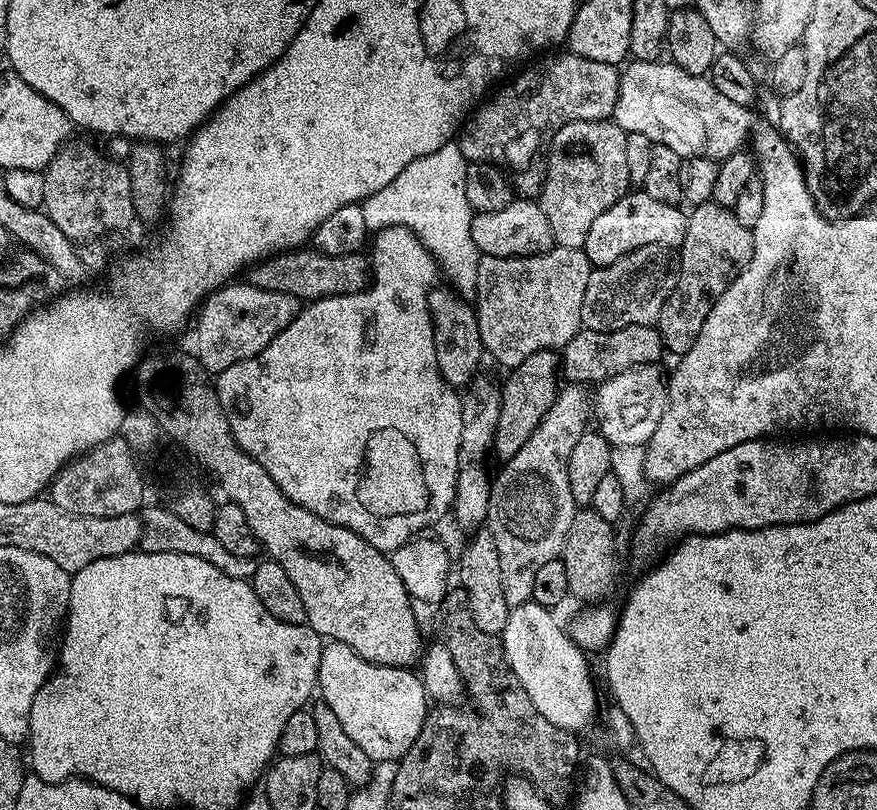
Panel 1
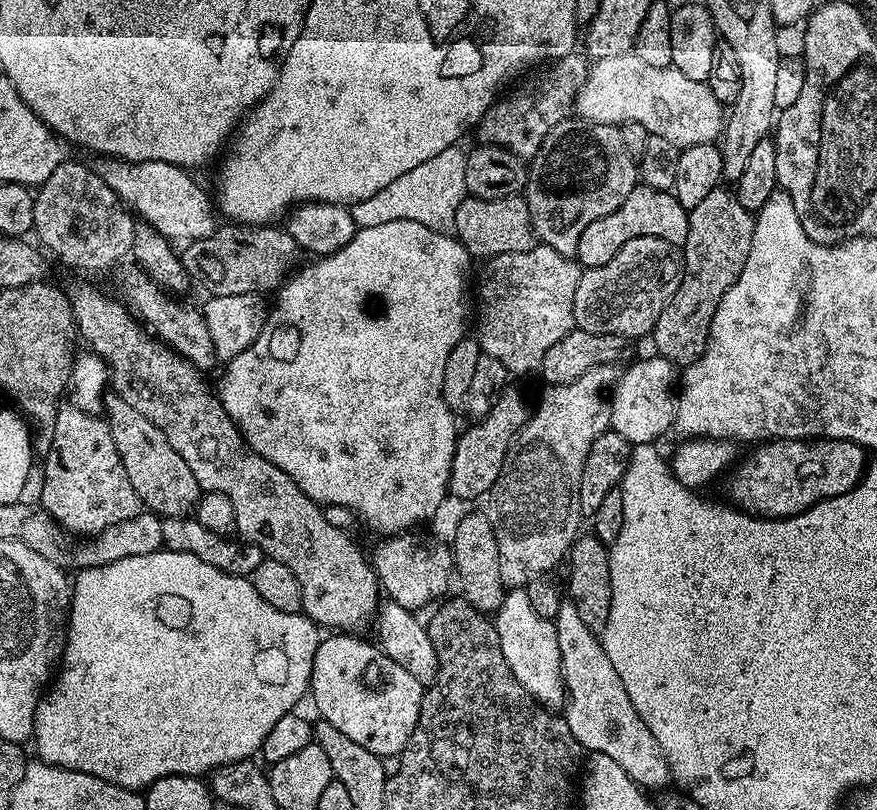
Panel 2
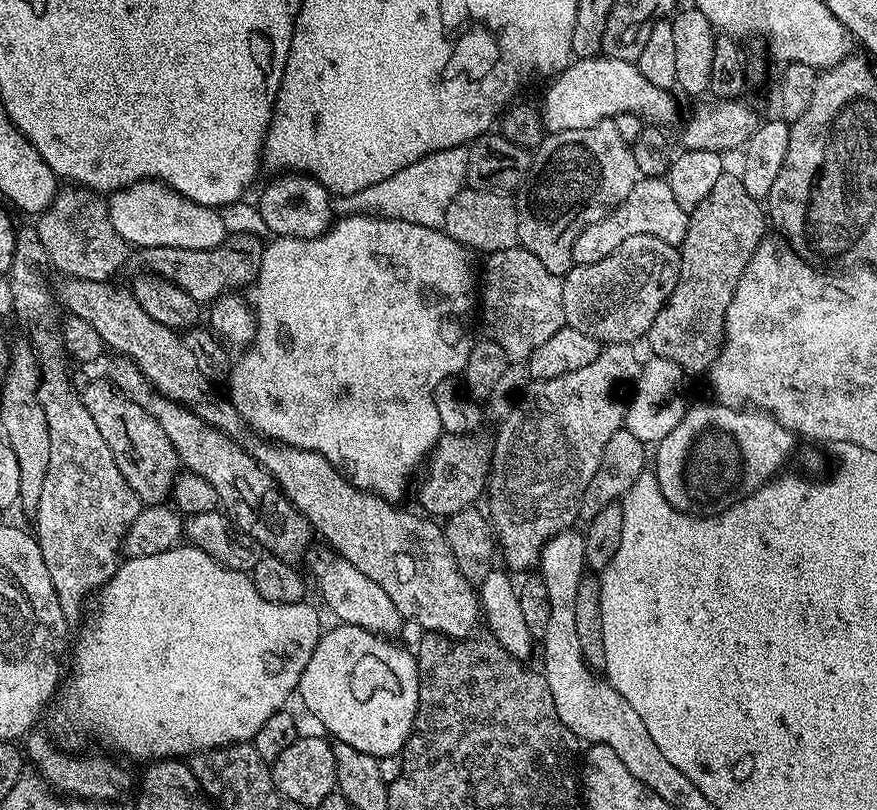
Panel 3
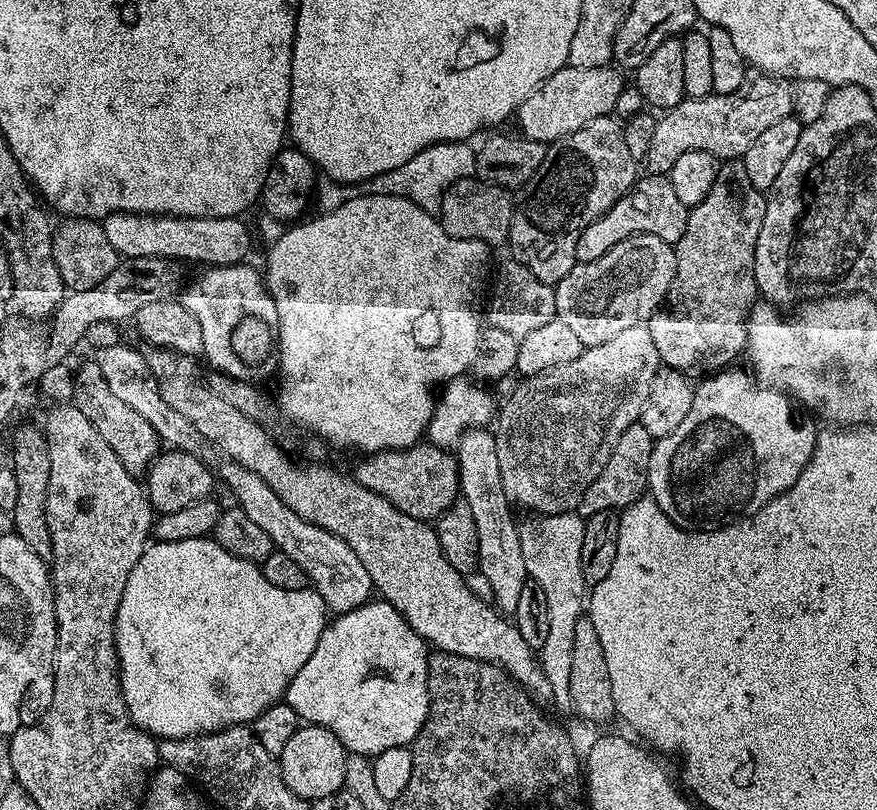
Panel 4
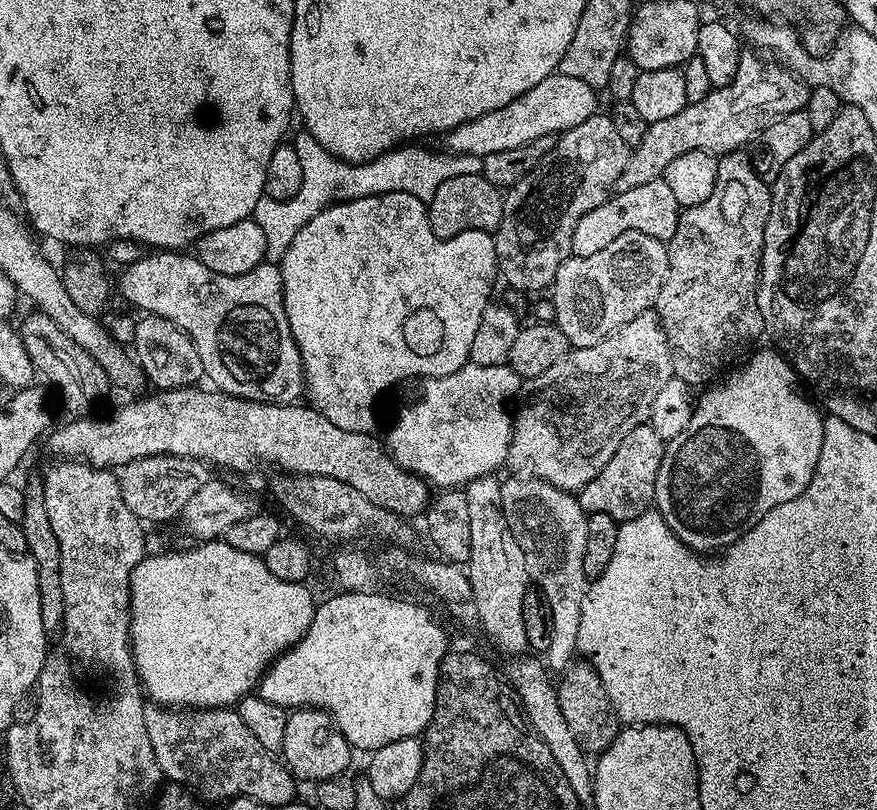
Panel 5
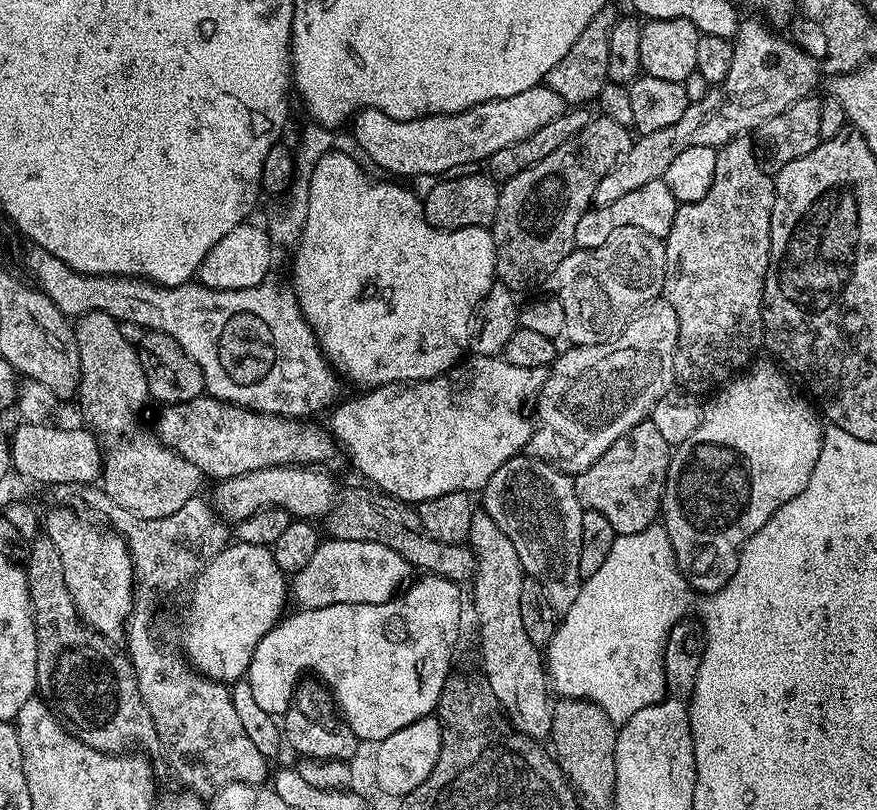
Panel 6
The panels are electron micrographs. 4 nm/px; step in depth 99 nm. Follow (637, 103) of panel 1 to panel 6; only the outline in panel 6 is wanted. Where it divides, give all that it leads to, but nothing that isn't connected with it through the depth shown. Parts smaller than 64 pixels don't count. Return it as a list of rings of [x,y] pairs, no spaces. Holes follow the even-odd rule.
[[[546,86],[522,90],[522,94],[510,94],[510,98],[498,98],[490,102],[482,102],[478,106],[470,106],[470,110],[462,110],[454,114],[438,114],[437,116],[419,116],[413,120],[395,120],[377,108],[366,108],[356,113],[351,121],[352,136],[356,144],[384,172],[394,172],[398,176],[443,177],[455,173],[463,164],[479,165],[486,162],[498,150],[511,146],[513,142],[522,142],[522,138],[530,138],[537,130],[542,130],[554,118],[558,118],[566,110],[564,99],[554,90]]]

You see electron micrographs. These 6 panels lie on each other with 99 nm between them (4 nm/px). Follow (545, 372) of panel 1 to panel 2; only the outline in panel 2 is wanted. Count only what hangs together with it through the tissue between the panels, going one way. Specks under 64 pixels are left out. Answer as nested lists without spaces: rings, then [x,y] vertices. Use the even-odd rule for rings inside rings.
[[[513,386],[505,387],[500,397],[492,404],[492,409],[479,417],[468,429],[461,431],[456,437],[456,449],[452,459],[452,469],[448,479],[448,491],[460,500],[476,500],[487,497],[492,491],[498,474],[502,474],[502,466],[508,453],[514,447],[514,437],[524,429],[530,415],[530,404],[520,397],[520,392]]]

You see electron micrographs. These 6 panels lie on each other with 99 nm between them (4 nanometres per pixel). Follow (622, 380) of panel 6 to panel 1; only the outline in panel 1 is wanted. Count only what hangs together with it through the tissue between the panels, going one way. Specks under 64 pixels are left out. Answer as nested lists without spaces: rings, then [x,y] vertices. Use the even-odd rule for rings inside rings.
[[[580,386],[561,387],[556,393],[554,406],[550,406],[534,434],[530,434],[526,446],[522,446],[522,450],[518,450],[514,458],[503,461],[501,468],[504,469],[495,473],[492,481],[486,526],[490,534],[494,534],[494,542],[498,545],[498,562],[502,566],[502,594],[506,594],[509,609],[531,601],[538,569],[563,553],[566,534],[570,534],[570,526],[576,517],[578,505],[574,502],[574,494],[570,494],[568,467],[570,454],[573,453],[574,446],[578,446],[578,438],[590,424],[590,396],[584,392],[587,391]]]

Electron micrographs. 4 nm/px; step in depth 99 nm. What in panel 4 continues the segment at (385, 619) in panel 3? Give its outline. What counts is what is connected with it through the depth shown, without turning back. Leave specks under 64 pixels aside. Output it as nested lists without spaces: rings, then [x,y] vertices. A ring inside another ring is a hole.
[[[227,458],[221,459],[221,461],[220,472],[218,468],[219,483],[221,480],[232,491],[232,496],[236,499],[233,501],[244,511],[246,518],[250,518],[256,525],[262,526],[262,530],[266,530],[266,534],[270,534],[273,545],[290,558],[294,558],[294,562],[298,562],[298,566],[302,566],[302,570],[308,576],[309,585],[315,588],[318,595],[324,599],[325,606],[333,613],[339,614],[361,608],[363,604],[369,603],[373,599],[372,579],[370,574],[366,574],[366,566],[362,566],[362,558],[358,558],[358,554],[354,554],[354,550],[350,550],[350,546],[346,546],[346,542],[342,542],[342,538],[330,534],[330,530],[322,530],[322,526],[314,526],[314,522],[306,522],[302,518],[298,518],[298,514],[294,514],[294,510],[290,510],[290,506],[286,506],[286,502],[282,502],[282,498],[278,498],[278,494],[274,494],[274,490],[270,490],[270,486],[266,486],[266,482],[262,482],[262,478],[258,478],[258,474],[254,474],[254,470],[246,470],[246,466]]]

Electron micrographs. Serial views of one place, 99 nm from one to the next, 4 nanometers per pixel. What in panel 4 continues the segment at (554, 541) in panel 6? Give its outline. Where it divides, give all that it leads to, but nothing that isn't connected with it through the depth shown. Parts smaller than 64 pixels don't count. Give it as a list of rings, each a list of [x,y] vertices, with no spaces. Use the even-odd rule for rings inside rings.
[[[563,512],[553,516],[532,514],[528,521],[519,525],[520,541],[522,542],[522,558],[526,558],[526,570],[531,583],[542,586],[546,594],[546,619],[549,630],[546,633],[546,642],[538,649],[540,668],[550,682],[552,700],[560,708],[567,709],[570,705],[570,658],[574,650],[574,625],[586,612],[586,585],[582,574],[582,534],[584,533],[584,520],[576,512]]]

